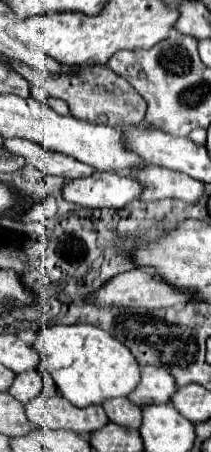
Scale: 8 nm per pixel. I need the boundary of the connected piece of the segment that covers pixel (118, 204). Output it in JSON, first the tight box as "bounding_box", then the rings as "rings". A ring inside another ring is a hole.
{"bounding_box":[64,172,142,208],"rings":[[[94,172],[88,178],[68,180],[64,198],[84,208],[124,208],[128,202],[140,198],[142,184],[132,176]]]}

